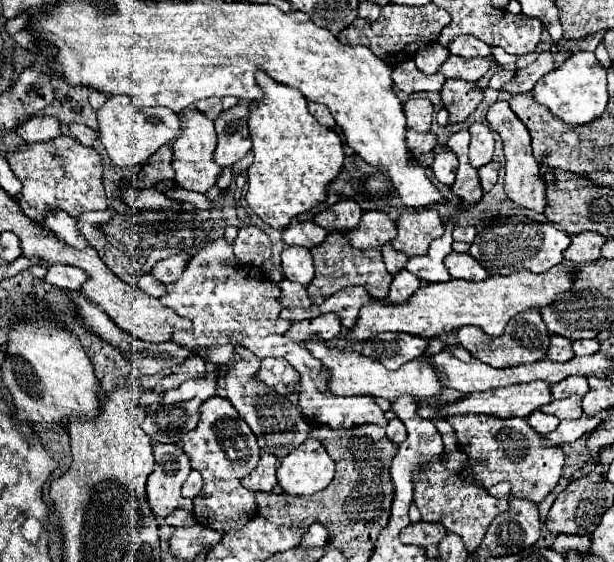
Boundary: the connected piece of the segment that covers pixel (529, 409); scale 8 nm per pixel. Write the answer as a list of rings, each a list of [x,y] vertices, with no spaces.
[[[532,381],[532,383],[522,383],[522,385],[510,385],[510,387],[500,387],[500,389],[492,389],[492,391],[482,391],[482,393],[472,393],[462,397],[458,403],[452,405],[444,405],[436,417],[432,417],[432,421],[444,417],[454,417],[454,415],[492,415],[492,417],[500,417],[500,419],[508,419],[508,417],[528,417],[530,413],[538,411],[542,405],[552,401],[552,393],[550,393],[550,385],[546,381]]]

